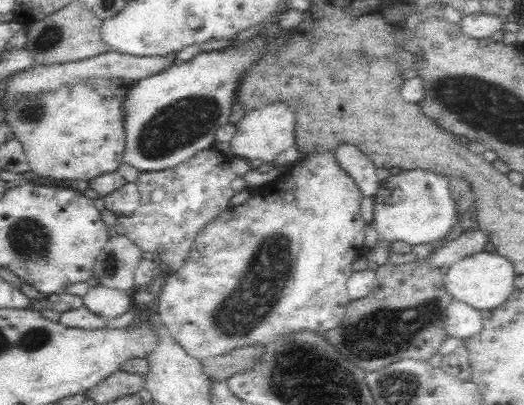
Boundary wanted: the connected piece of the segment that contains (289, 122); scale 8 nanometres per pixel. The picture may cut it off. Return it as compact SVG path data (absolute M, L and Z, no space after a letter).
M267 102L247 111L237 124L237 132L230 140L233 156L252 160L260 159L268 163L275 155L283 152L296 142L295 110L285 102Z

